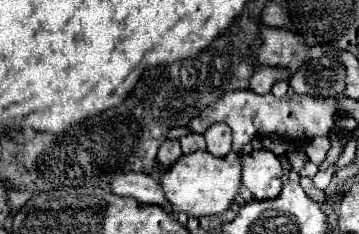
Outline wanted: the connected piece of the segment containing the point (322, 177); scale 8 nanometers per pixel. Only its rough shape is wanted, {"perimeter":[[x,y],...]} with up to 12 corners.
{"perimeter":[[334,165],[326,171],[318,171],[314,185],[326,189],[335,173]]}

